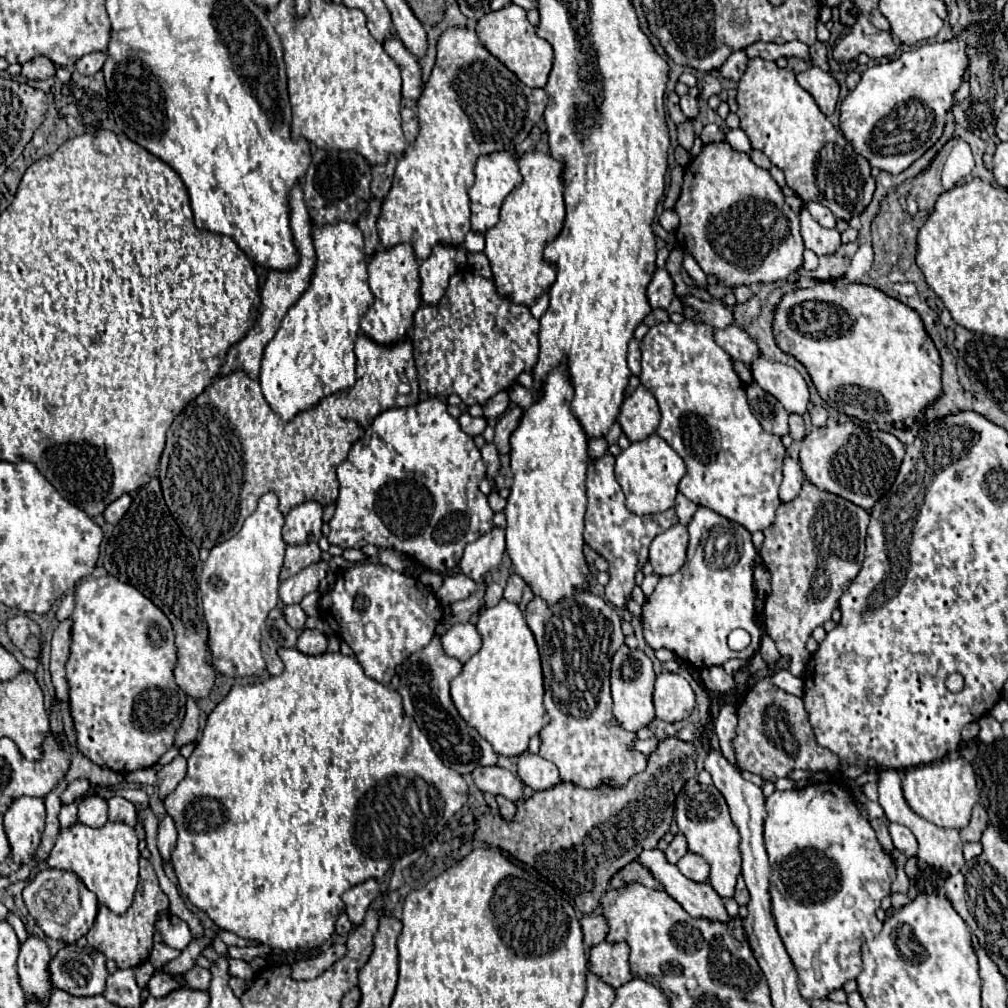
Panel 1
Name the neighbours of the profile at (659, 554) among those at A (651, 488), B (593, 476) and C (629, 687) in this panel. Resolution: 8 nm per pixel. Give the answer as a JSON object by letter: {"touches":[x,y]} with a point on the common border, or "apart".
{"A":"apart","B":{"touches":[656,536]},"C":"apart"}

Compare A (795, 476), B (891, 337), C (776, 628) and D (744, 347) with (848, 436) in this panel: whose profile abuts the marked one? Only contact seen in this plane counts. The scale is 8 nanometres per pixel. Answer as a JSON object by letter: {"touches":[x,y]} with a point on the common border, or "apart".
{"A":{"touches":[800,466]},"B":{"touches":[856,420]},"C":{"touches":[837,494]},"D":"apart"}

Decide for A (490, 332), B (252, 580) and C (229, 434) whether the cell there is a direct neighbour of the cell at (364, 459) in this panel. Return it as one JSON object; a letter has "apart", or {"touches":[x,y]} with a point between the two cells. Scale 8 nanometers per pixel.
{"A":{"touches":[438,397]},"B":"apart","C":{"touches":[359,438]}}

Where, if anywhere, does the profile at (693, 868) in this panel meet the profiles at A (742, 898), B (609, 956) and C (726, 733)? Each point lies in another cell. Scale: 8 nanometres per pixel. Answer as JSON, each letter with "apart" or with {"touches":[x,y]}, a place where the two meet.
{"A":"apart","B":"apart","C":"apart"}

